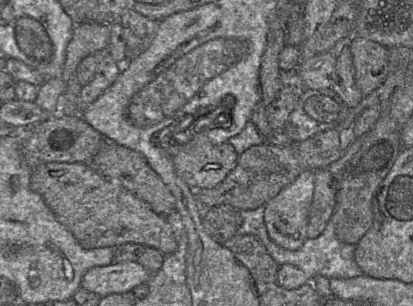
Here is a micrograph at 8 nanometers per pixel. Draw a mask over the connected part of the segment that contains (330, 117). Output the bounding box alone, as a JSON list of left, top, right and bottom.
[283,88,349,142]

